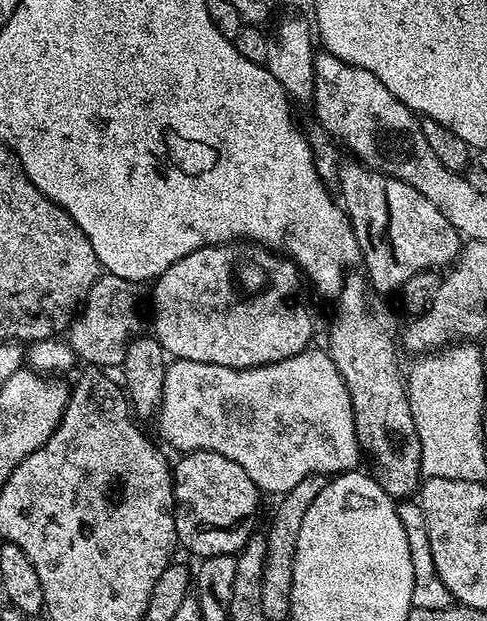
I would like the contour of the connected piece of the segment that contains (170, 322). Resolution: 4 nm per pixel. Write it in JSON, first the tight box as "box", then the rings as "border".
{"box":[152,241,313,367],"border":[[[234,241],[228,245],[216,247],[204,247],[195,253],[187,253],[179,261],[175,261],[162,275],[158,275],[153,287],[153,331],[152,334],[161,342],[161,347],[166,356],[173,359],[187,359],[200,363],[214,363],[224,367],[262,367],[265,363],[277,363],[280,359],[286,359],[292,355],[306,350],[310,346],[309,338],[313,335],[313,319],[305,308],[305,299],[301,296],[302,272],[298,271],[296,263],[288,258],[276,259],[272,250],[260,245],[249,245],[245,248],[240,242]]]}

